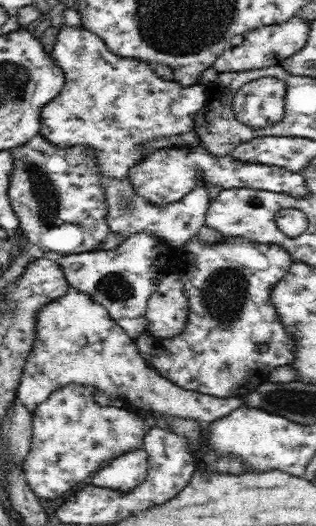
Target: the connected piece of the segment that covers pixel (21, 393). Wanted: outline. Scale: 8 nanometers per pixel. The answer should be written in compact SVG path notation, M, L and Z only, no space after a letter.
M70 287L65 295L55 299L47 307L43 307L43 311L39 311L35 330L37 330L37 337L33 349L27 356L23 377L16 393L16 399L23 402L23 406L31 412L31 415L39 403L43 403L51 393L69 384L90 385L94 389L95 401L101 406L113 405L135 413L153 411L167 416L195 419L202 427L208 427L210 423L221 419L230 411L235 411L235 408L244 403L243 395L218 398L198 391L187 391L160 377L159 373L141 356L136 341L128 337L122 327L110 317L108 309L96 303L87 293L79 292L73 287Z

